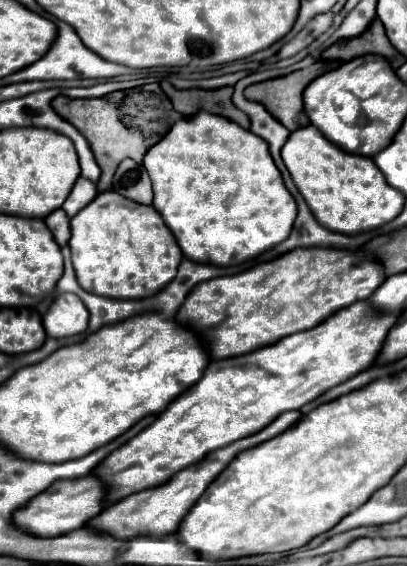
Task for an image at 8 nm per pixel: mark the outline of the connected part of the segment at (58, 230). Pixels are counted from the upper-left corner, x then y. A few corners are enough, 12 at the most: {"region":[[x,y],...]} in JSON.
{"region":[[63,209],[45,217],[61,247],[69,241],[69,217]]}

